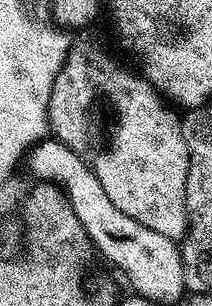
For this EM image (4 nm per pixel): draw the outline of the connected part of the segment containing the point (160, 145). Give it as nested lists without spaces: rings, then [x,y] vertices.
[[[73,43],[72,48],[66,54],[62,70],[58,70],[58,78],[54,78],[54,90],[50,90],[50,106],[48,107],[48,126],[51,135],[57,140],[61,140],[67,148],[79,149],[80,143],[88,136],[88,111],[92,108],[92,103],[96,100],[96,95],[105,96],[110,103],[116,107],[116,129],[112,132],[112,145],[97,158],[96,164],[94,160],[94,171],[98,182],[102,182],[102,190],[106,190],[106,195],[110,198],[110,202],[114,202],[114,206],[118,206],[118,210],[122,210],[122,214],[127,214],[129,218],[134,218],[134,222],[142,222],[142,226],[147,229],[155,230],[159,234],[164,234],[166,238],[177,242],[183,241],[188,235],[188,207],[186,206],[186,174],[188,173],[188,147],[184,141],[184,130],[182,120],[179,115],[175,116],[171,112],[173,109],[162,99],[159,92],[144,79],[143,75],[131,72],[128,68],[120,68],[120,64],[112,56],[107,56],[102,49],[96,44],[80,44]]]

